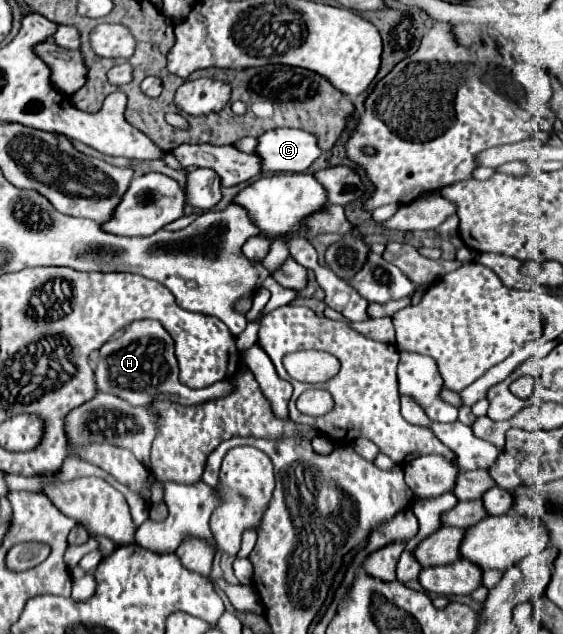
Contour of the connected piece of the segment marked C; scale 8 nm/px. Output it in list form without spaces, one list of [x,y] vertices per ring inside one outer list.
[[[274,129],[258,137],[258,151],[264,173],[302,173],[322,153],[310,131]]]

